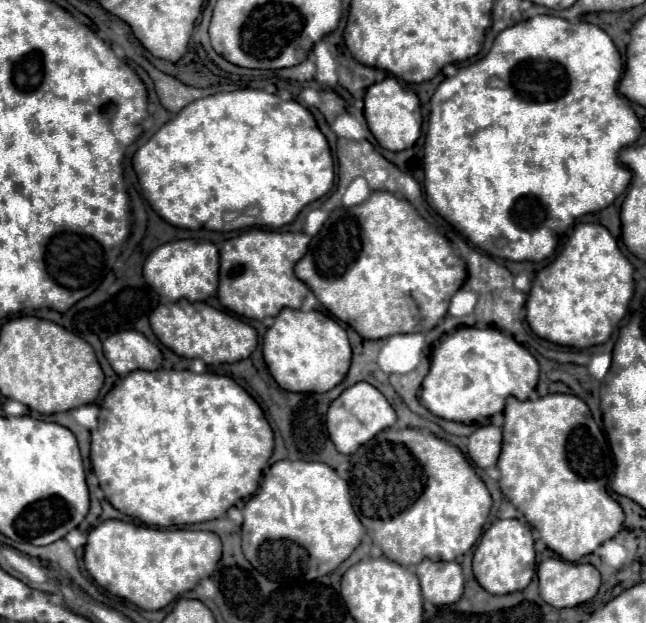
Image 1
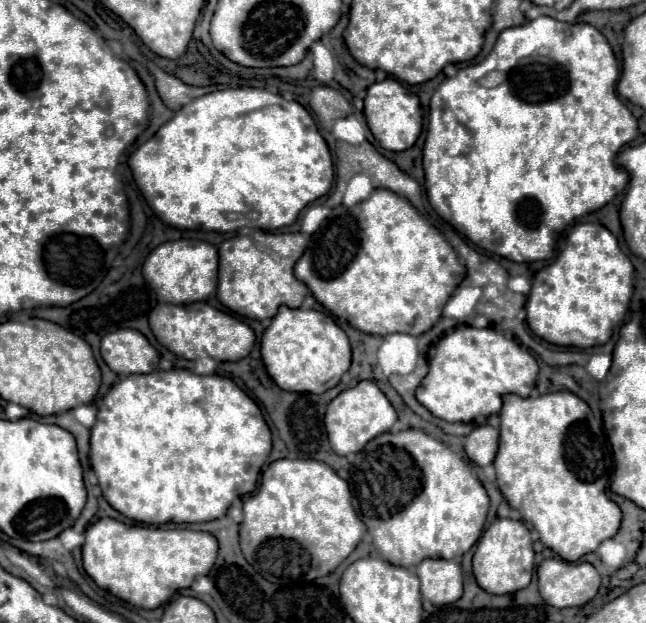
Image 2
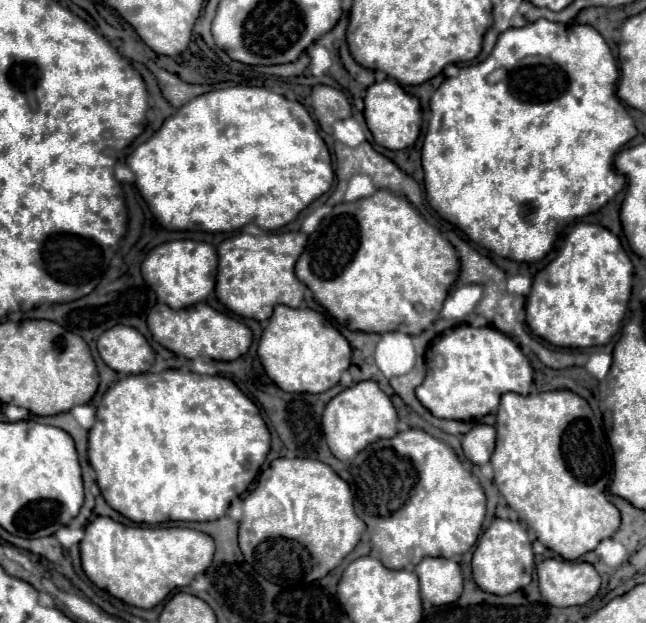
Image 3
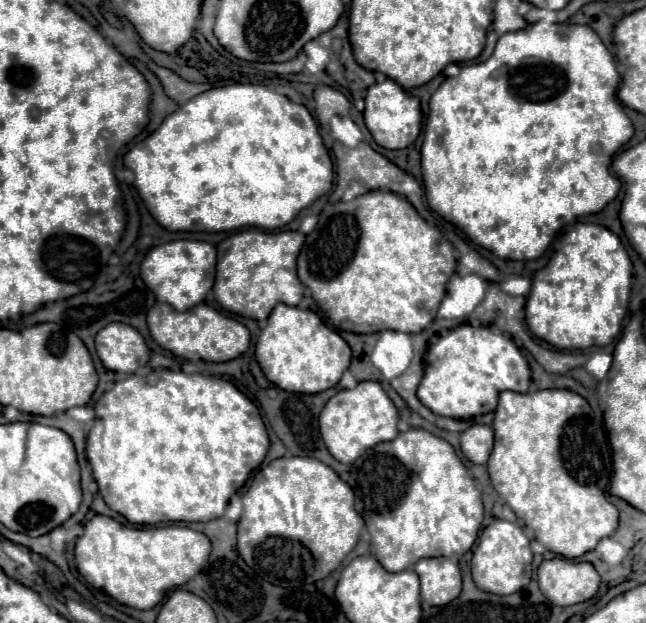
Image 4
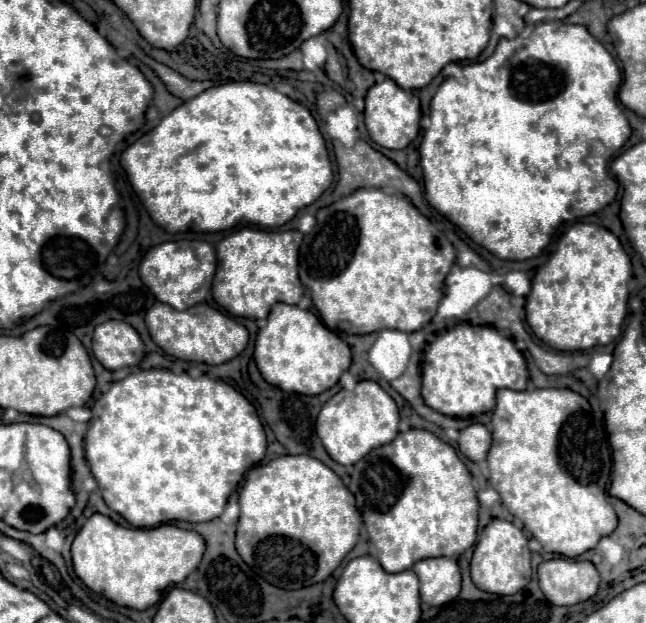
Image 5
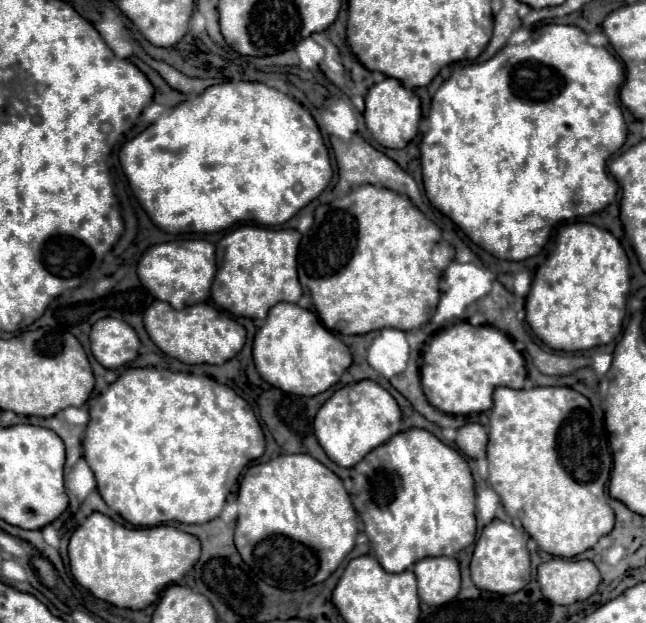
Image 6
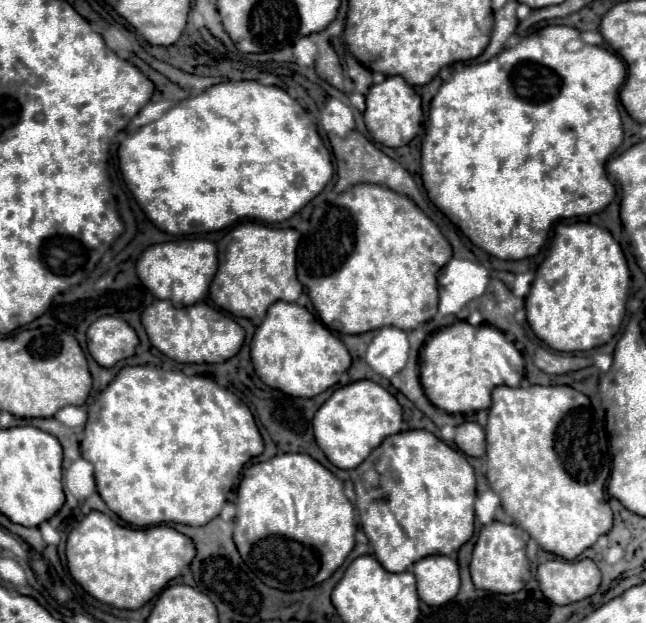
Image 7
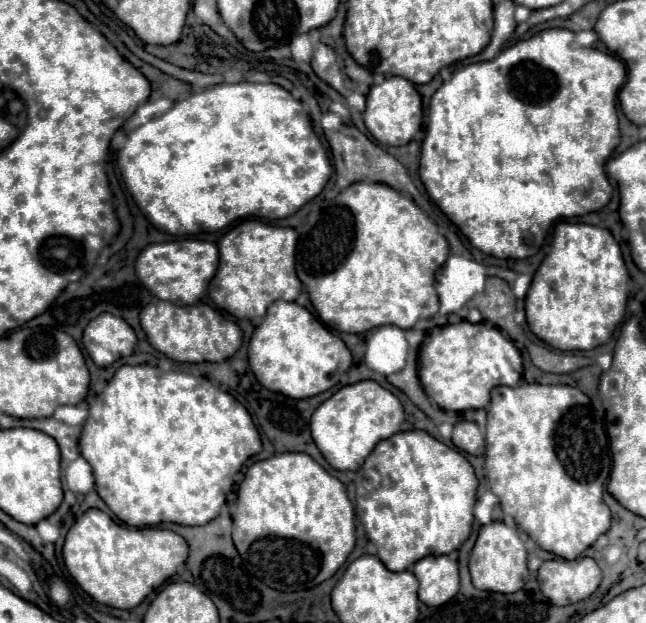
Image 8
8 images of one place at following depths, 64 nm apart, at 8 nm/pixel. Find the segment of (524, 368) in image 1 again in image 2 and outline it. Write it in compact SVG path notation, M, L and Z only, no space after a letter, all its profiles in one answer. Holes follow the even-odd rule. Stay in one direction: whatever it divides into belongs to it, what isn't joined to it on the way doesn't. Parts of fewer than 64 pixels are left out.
M466 324L456 326L430 346L428 364L430 370L416 390L416 398L436 418L448 422L474 422L500 412L502 396L530 396L538 374L536 360L514 338L506 338L494 328L474 328Z

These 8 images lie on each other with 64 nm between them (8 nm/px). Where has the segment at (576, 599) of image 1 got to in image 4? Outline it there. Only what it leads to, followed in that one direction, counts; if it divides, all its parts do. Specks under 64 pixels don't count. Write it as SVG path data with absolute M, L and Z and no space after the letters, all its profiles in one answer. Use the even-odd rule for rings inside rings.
M552 558L538 566L538 582L550 604L572 606L590 600L598 592L600 576L590 562Z

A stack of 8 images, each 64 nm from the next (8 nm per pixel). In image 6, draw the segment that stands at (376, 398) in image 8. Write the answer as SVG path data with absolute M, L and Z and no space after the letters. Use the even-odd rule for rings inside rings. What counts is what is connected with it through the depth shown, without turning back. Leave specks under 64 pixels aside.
M360 380L352 386L336 390L332 398L316 412L314 434L334 464L352 468L372 448L384 444L394 434L398 434L400 422L402 422L402 412L392 394L372 380Z

